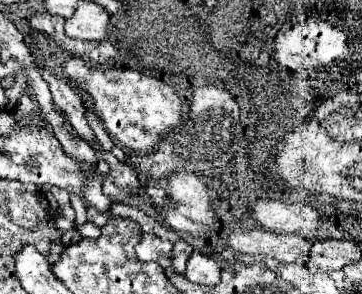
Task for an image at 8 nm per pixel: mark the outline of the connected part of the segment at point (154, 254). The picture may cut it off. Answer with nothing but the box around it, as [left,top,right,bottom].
[135,233,173,267]

